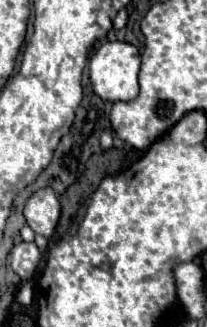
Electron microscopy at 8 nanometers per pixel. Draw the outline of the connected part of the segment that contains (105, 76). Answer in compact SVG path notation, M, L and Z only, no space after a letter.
M106 42L90 60L90 82L96 96L110 102L130 102L138 96L140 52L128 42Z

